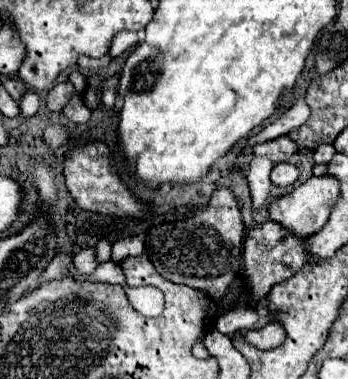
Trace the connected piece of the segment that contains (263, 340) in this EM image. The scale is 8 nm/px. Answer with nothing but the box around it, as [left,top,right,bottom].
[242,322,286,350]

